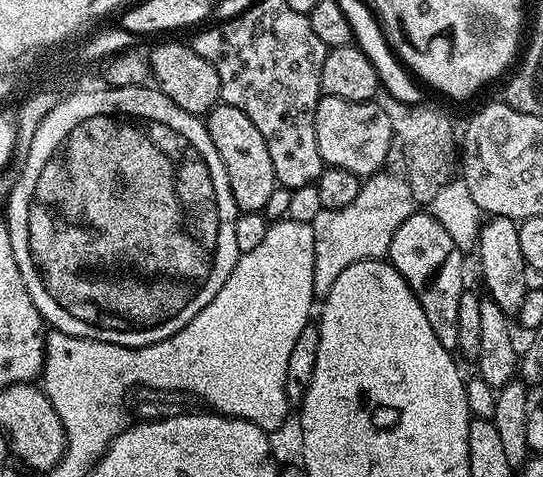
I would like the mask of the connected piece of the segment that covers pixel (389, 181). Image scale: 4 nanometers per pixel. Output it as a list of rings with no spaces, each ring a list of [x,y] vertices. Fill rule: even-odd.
[[[373,174],[360,187],[354,202],[344,208],[320,209],[312,220],[315,239],[314,295],[323,299],[333,287],[335,279],[354,262],[379,260],[387,256],[394,231],[414,212],[411,191],[405,180]]]

